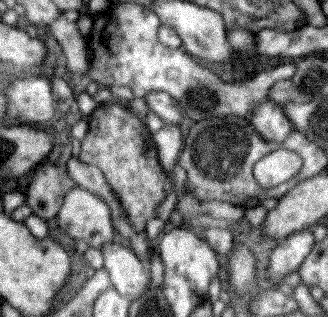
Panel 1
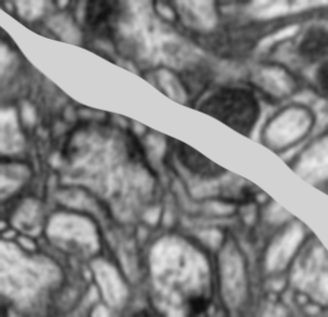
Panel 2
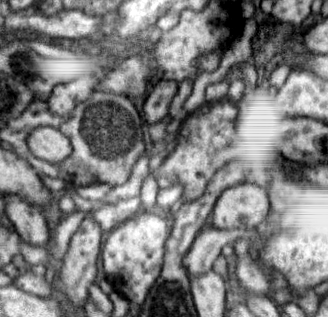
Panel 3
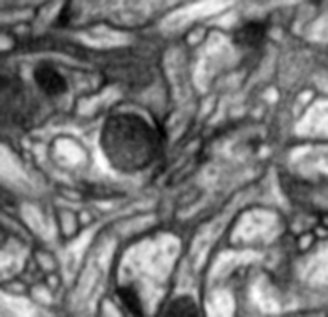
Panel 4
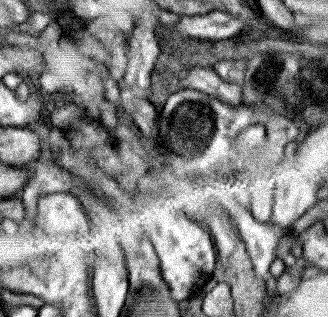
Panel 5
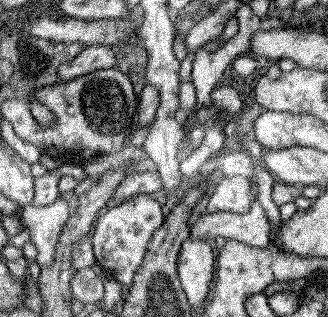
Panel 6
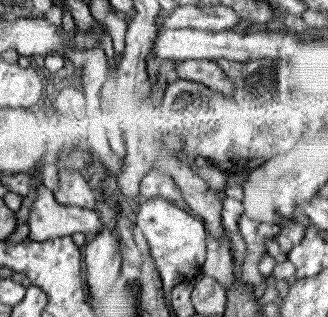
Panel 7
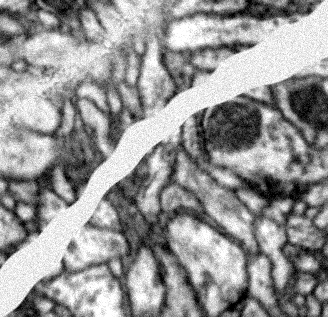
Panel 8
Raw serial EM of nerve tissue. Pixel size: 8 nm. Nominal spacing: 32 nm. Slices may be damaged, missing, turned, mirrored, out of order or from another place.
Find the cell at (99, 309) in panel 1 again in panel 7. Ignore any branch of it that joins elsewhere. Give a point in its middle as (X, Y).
(102, 261)

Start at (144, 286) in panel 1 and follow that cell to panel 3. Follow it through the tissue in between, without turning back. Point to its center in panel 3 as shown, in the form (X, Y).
(198, 259)

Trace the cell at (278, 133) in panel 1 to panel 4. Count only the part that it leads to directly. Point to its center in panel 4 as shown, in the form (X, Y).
(87, 107)

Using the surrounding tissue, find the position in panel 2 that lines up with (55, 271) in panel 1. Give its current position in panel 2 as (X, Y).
(52, 279)

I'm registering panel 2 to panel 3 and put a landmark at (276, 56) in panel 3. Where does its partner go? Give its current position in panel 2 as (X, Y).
(33, 83)

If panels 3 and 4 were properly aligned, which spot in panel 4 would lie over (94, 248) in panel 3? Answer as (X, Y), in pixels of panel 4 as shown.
(108, 261)

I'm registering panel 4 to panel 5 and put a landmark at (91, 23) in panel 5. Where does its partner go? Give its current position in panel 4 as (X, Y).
(228, 37)

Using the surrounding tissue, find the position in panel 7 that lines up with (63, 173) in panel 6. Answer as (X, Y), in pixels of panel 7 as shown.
(242, 184)

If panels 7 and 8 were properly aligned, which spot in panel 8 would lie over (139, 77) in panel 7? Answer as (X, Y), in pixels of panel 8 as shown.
(161, 70)

